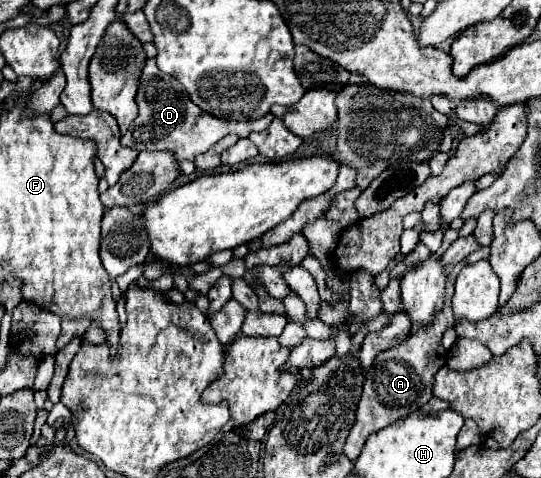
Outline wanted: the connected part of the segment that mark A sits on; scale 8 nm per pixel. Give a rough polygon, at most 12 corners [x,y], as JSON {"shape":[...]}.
{"shape":[[445,304],[431,330],[381,352],[365,372],[345,454],[355,462],[377,432],[433,398],[447,362],[443,332],[455,326]]}

